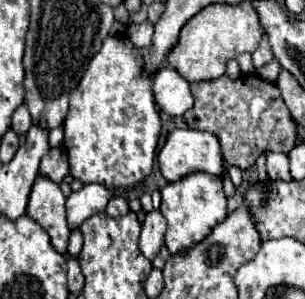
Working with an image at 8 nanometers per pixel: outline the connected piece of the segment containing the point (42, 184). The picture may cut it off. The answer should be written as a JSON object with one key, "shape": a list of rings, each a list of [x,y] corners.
{"shape":[[[38,175],[28,199],[26,213],[30,213],[30,217],[42,225],[58,253],[66,251],[70,237],[64,203],[66,197],[62,195],[58,183],[54,183],[46,175]]]}

